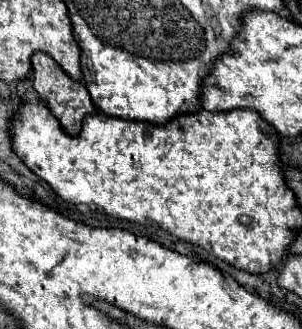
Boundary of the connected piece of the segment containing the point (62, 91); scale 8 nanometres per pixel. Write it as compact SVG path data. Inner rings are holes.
M42 52L32 56L32 72L34 72L34 82L32 84L34 84L34 90L38 92L40 102L44 102L48 106L48 110L58 118L58 122L64 128L66 134L78 136L80 130L82 130L82 120L96 112L84 82L72 80L48 54L42 54Z

